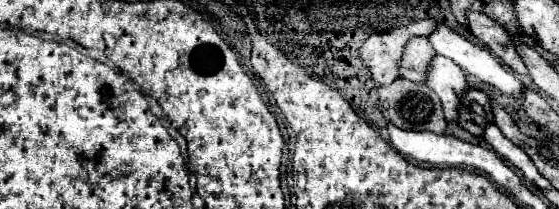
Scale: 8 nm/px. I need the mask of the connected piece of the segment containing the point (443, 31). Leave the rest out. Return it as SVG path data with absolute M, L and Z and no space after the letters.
M439 24L437 30L429 36L429 40L431 40L431 44L433 44L433 48L435 48L437 54L451 58L451 60L457 62L467 74L471 74L471 76L475 76L475 78L479 78L479 80L483 80L483 82L487 82L487 84L491 84L491 86L495 86L497 90L501 90L501 92L505 92L505 94L511 94L511 96L515 96L515 98L523 98L523 92L525 92L523 82L519 82L517 76L515 76L509 68L505 68L487 48L469 42L467 38L459 36L459 34L453 32L451 28L447 28L445 24Z

